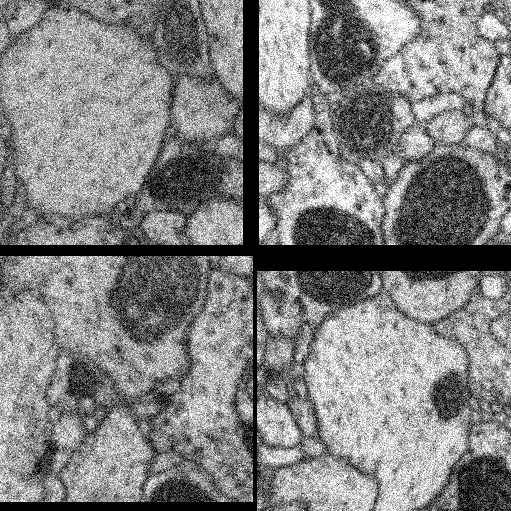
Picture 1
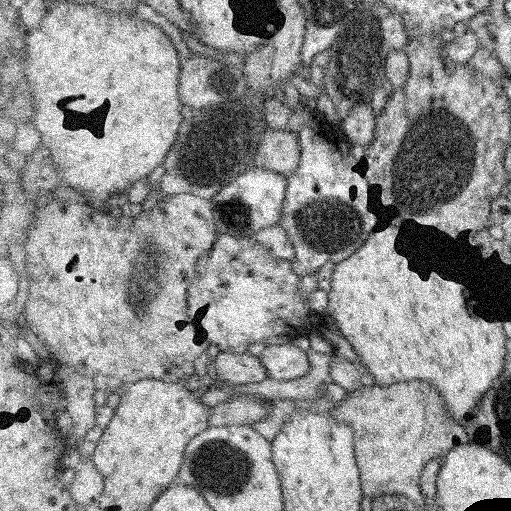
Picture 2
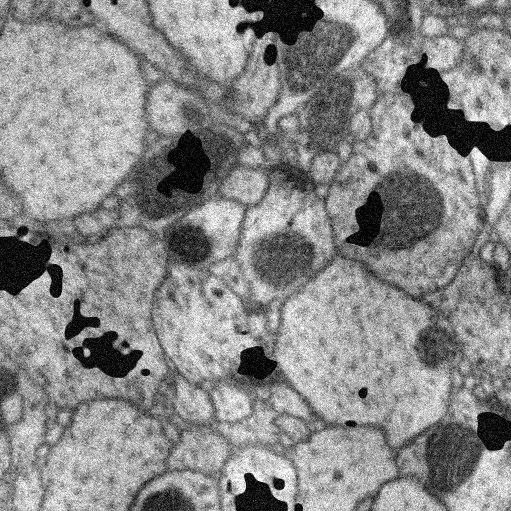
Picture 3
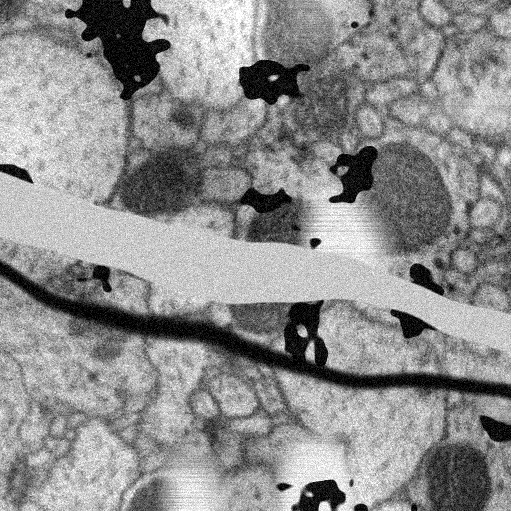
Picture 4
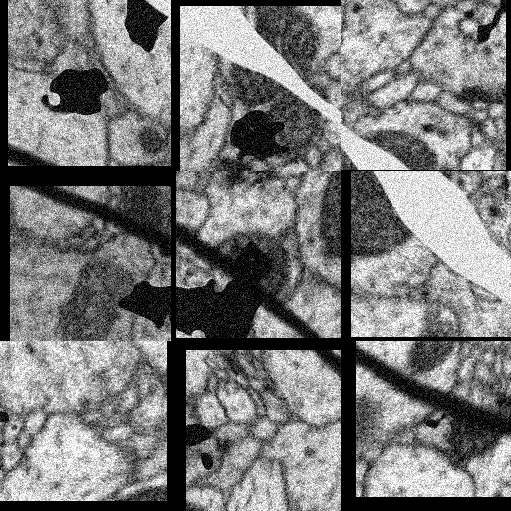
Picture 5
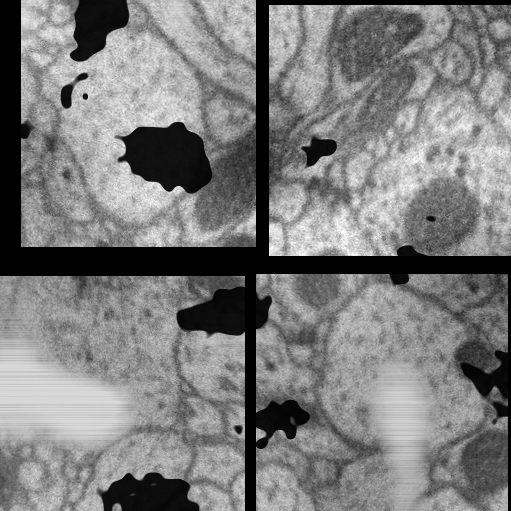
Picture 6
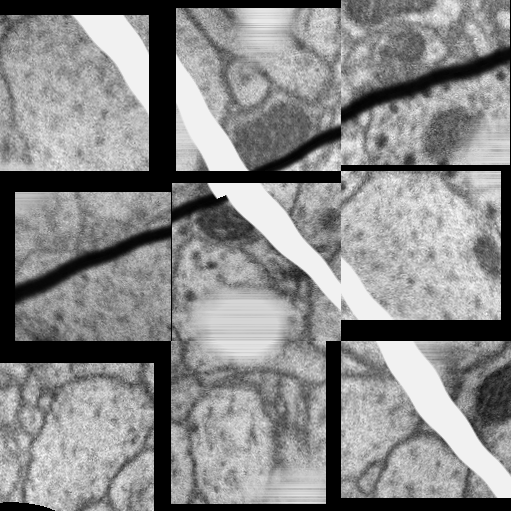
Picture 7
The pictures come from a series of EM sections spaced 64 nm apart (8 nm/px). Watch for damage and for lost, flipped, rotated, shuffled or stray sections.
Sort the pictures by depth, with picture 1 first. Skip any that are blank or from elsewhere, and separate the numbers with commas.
1, 4, 5, 2, 3, 6, 7

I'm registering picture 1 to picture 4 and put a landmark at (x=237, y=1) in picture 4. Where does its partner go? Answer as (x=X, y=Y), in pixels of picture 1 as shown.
(x=296, y=0)

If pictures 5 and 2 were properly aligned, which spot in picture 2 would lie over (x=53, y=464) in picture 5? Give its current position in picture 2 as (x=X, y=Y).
(x=147, y=417)

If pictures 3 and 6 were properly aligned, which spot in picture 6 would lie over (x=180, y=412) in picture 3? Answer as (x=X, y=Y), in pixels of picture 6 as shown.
(x=198, y=430)

